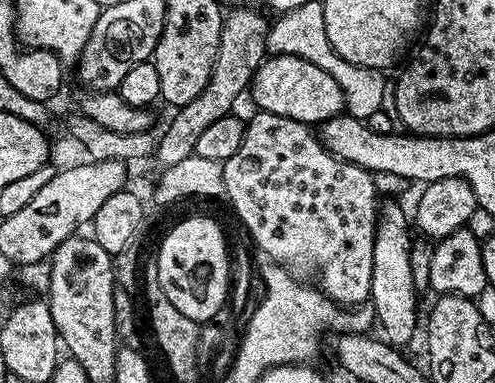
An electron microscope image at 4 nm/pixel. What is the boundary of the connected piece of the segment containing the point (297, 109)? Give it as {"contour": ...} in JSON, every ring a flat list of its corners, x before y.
{"contour":[[274,53,263,59,262,64,256,69,254,80,250,82,248,95,249,98,254,98,255,104,253,106,257,110,292,117,296,121,307,125,320,125,334,115,339,114,344,107,341,85,328,73,324,73,324,69,320,69,320,65,312,65,312,61,304,61,295,55]]}

